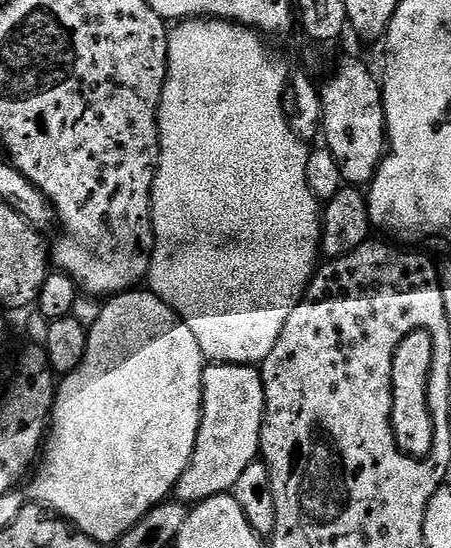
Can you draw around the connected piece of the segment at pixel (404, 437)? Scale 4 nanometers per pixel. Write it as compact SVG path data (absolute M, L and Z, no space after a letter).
M414 330L397 346L392 360L393 406L390 423L397 446L411 458L429 455L435 439L435 426L427 398L434 351L431 334L427 330Z

